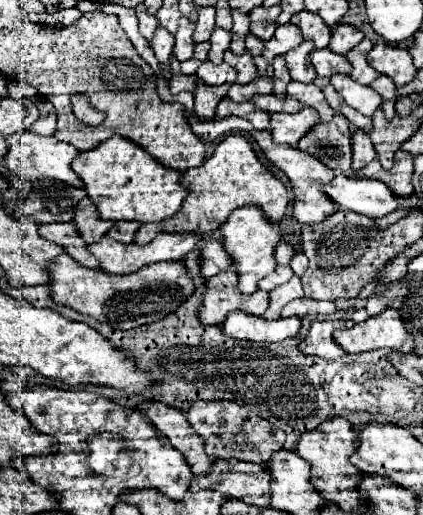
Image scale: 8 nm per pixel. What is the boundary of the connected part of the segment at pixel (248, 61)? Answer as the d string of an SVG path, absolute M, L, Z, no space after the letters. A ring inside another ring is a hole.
M228 49L228 51L224 53L224 61L238 71L236 83L250 83L250 79L254 79L254 75L256 75L256 65L254 65L254 57L252 57L248 51L244 51L242 55L234 55L234 53Z

